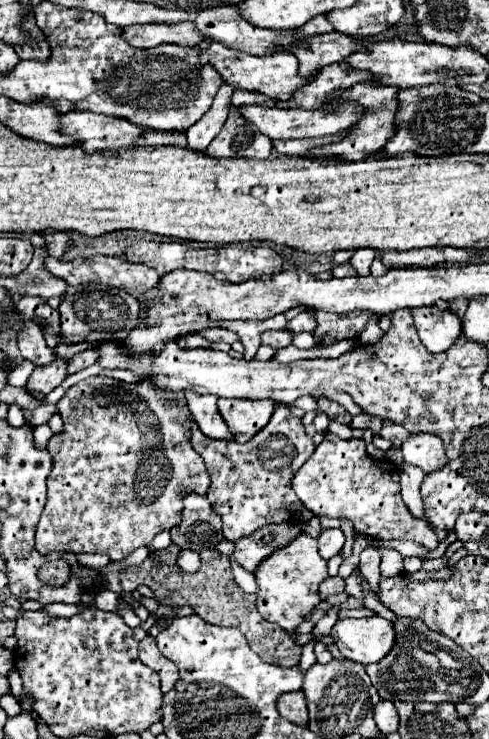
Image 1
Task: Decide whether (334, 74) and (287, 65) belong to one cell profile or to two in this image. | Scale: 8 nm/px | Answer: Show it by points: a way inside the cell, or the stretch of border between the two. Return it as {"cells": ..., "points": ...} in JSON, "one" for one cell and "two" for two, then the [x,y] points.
{"cells":"two","points":[[276,100],[288,101],[297,89],[300,89],[303,85],[308,85],[310,80]]}

